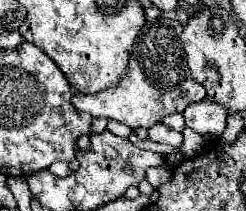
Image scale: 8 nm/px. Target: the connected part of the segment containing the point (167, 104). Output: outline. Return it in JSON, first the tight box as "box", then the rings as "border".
{"box":[72,16,206,130],"border":[[[160,16],[154,22],[148,22],[134,44],[128,74],[120,80],[116,88],[102,90],[98,94],[78,94],[72,98],[72,104],[80,112],[88,112],[92,116],[118,120],[132,130],[150,128],[160,122],[166,114],[184,112],[188,104],[200,102],[206,96],[202,84],[194,82],[190,70],[186,66],[186,54],[182,48],[182,30],[184,24],[174,16]]]}

